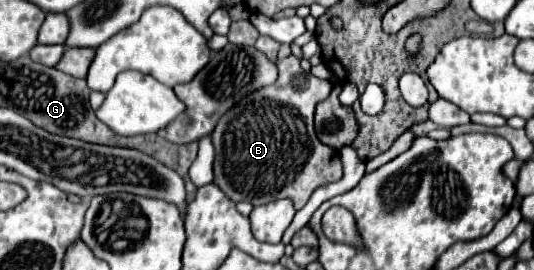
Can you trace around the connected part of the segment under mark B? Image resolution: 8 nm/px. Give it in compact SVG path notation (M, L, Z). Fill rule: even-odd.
M259 37L255 47L277 65L279 77L273 85L243 97L217 121L211 133L215 147L213 183L235 203L249 201L257 207L277 199L291 199L295 209L301 209L319 185L343 177L339 153L323 145L313 129L315 105L329 97L333 87L329 81L305 71L293 54L287 59L277 59L277 41Z

